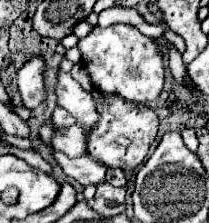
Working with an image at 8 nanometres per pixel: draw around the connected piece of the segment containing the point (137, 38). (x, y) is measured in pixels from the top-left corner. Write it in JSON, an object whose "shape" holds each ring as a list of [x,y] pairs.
{"shape":[[[113,24],[109,28],[95,26],[89,36],[81,38],[77,48],[81,50],[81,62],[91,76],[97,90],[107,94],[119,94],[125,100],[147,104],[155,100],[163,90],[163,58],[159,46],[143,36],[135,26]]]}

